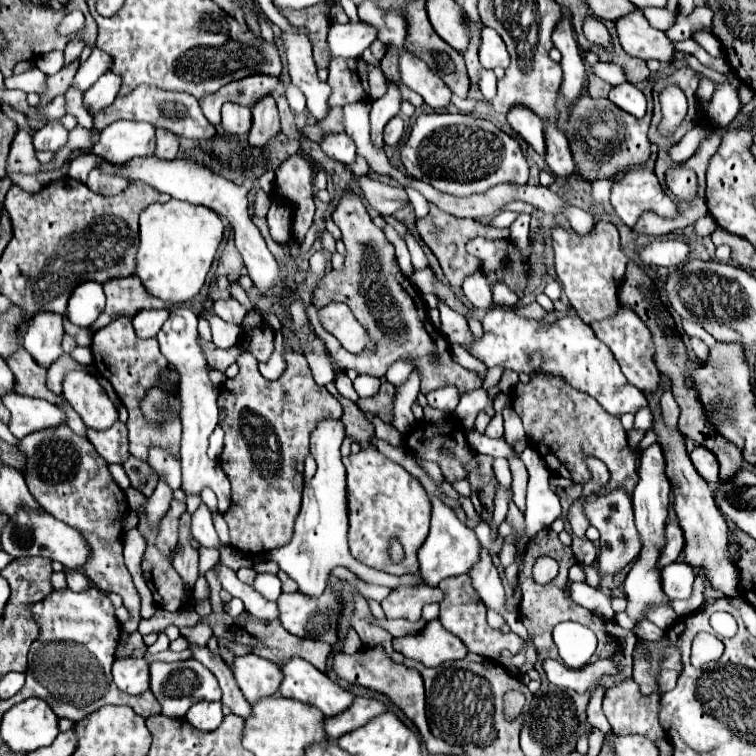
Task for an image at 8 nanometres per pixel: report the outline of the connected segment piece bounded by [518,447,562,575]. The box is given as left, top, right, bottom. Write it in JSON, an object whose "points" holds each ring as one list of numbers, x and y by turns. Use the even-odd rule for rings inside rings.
{"points":[[526,447,524,453,520,455,529,474,528,497,526,497,526,511,524,511,524,521,526,521,526,533,520,541,520,563,518,563,518,575,522,571,522,555,526,551,526,543,542,529,550,527,562,513,560,499,550,487,551,472,544,459,540,459,538,451,534,447]]}

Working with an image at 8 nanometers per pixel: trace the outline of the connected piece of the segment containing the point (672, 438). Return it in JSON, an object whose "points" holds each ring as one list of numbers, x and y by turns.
{"points":[[662,417,654,423,654,433,658,435,658,443,664,449,666,457,666,477,672,483,674,489,674,509,678,515,678,523,684,531,686,537,686,547,684,547,684,561,690,563,692,567,702,569,710,585,718,591,722,591,726,597,740,597,738,593,738,567,734,563,734,557,728,553,728,525,722,513,718,511,712,491,708,483,698,475,694,469,688,453,684,439,678,431,668,429,662,421]]}

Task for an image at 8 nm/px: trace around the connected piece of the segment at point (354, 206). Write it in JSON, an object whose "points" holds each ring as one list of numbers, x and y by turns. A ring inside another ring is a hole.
{"points":[[352,191,342,193,332,219,340,227,342,241,346,245,344,269,330,271,316,283,312,291,312,305,316,305,316,309,308,307,306,311,312,327,318,333,322,331,316,315,318,309,326,307,332,301,342,301,352,309,354,317,366,329,370,341,374,343,374,351,366,349,358,355,344,355,344,369,354,369,356,373,384,377,390,367,390,355,398,355,396,361,406,359,420,371,421,393,428,393,446,385,456,385,460,395,478,389,482,385,482,377,452,361,444,335,440,335,428,321,426,305,424,309,418,307,422,303,422,295,418,295,410,279,404,277,394,255,394,245,386,241,382,229,378,229,372,223,362,197],[430,353,438,353,438,365,432,365]]}

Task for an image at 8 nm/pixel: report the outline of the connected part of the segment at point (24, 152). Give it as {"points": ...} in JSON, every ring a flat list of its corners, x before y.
{"points":[[22,129,16,133,16,137,12,141,6,169,8,169,8,175,12,175,12,173,38,173,40,171,40,161,36,159,36,149,32,145,32,137]]}

